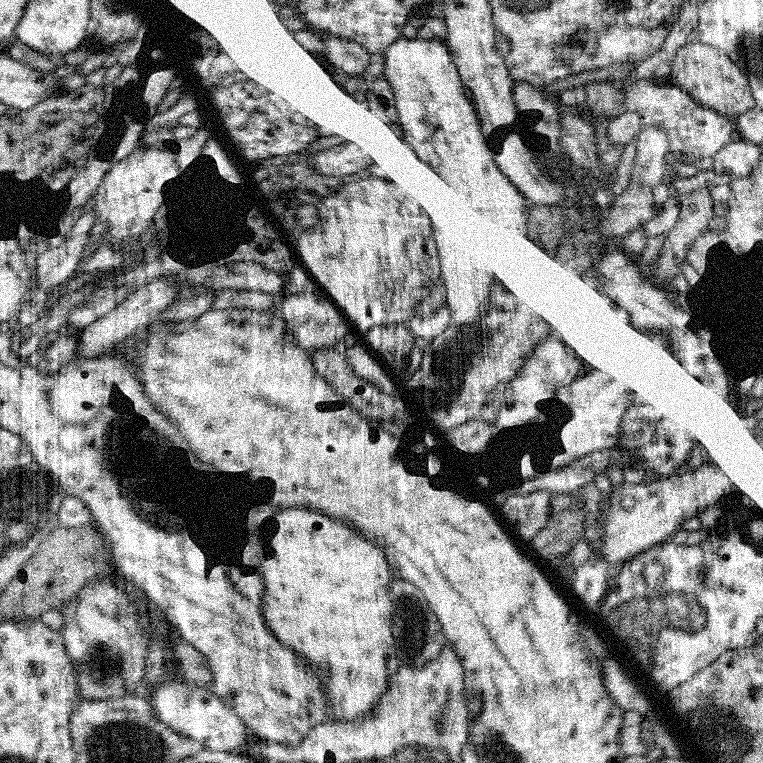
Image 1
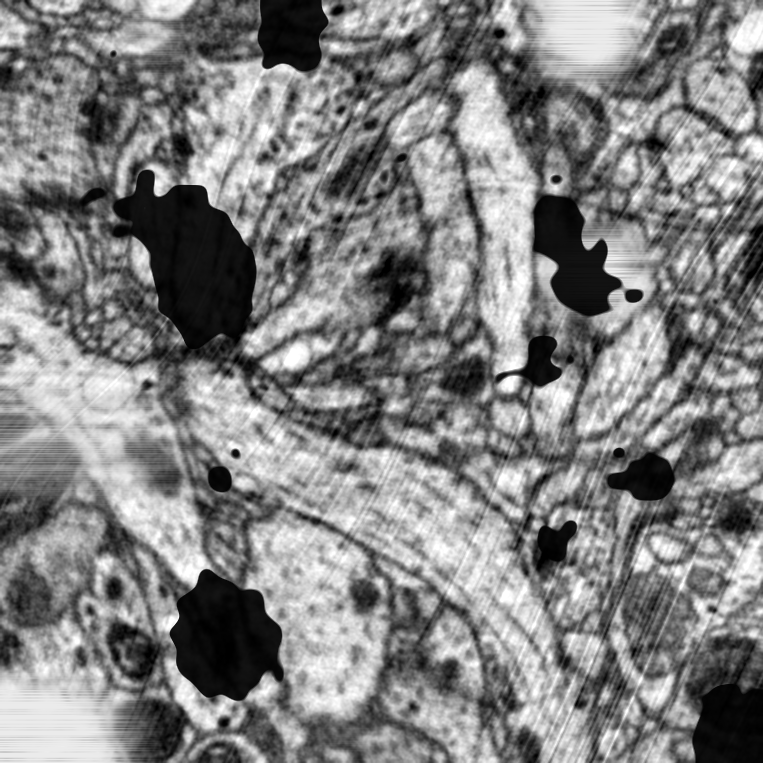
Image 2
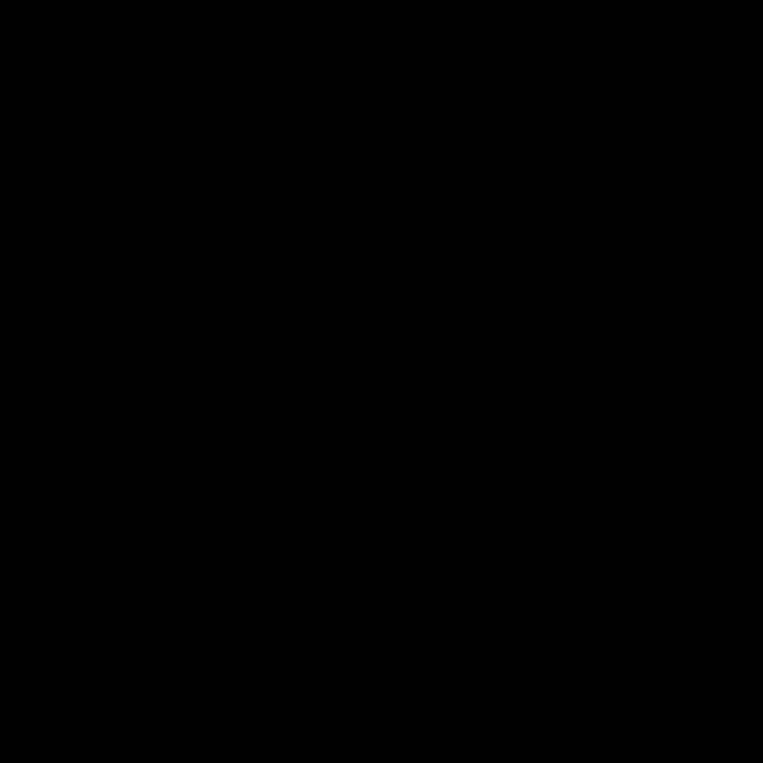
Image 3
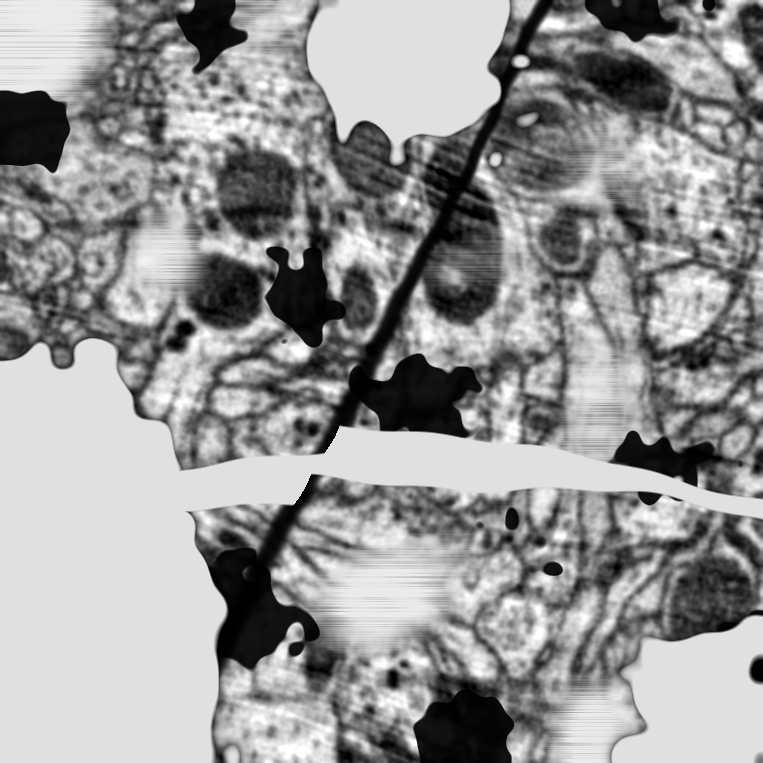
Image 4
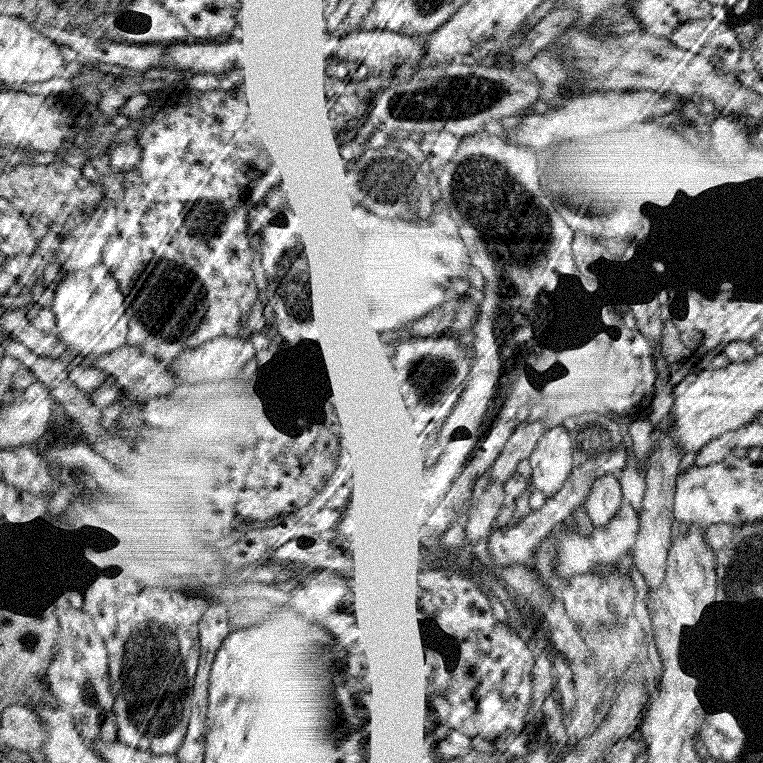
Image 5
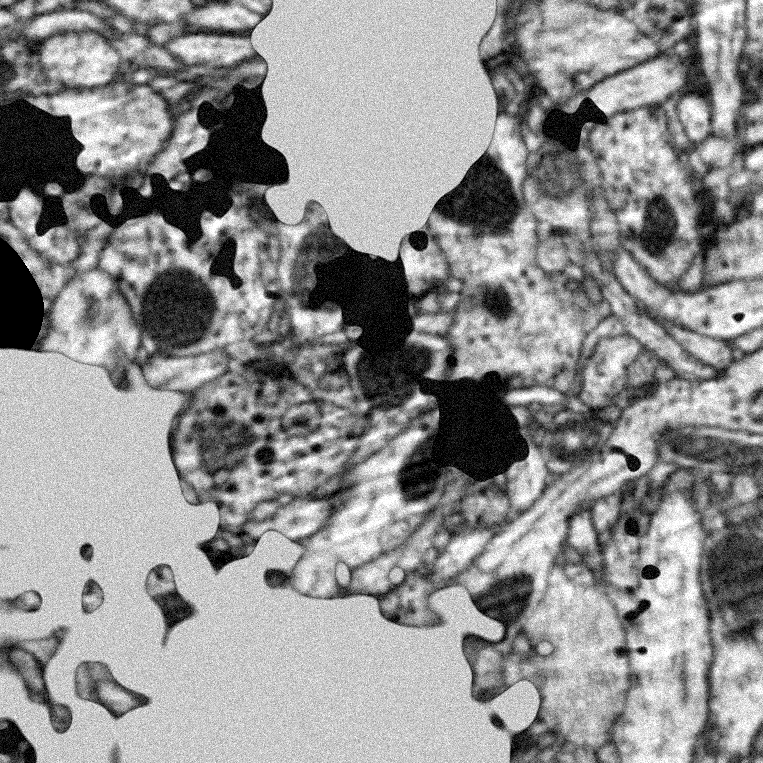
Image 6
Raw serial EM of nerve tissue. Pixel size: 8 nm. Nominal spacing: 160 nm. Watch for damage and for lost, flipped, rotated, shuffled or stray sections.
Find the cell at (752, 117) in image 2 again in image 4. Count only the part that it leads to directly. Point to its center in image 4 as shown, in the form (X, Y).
(686, 61)

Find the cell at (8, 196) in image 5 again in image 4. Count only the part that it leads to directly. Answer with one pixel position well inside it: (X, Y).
(73, 162)

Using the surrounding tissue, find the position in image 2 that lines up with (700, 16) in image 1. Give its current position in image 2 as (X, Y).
(723, 37)

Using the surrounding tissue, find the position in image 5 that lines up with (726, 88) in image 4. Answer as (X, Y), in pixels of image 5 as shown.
(753, 105)

